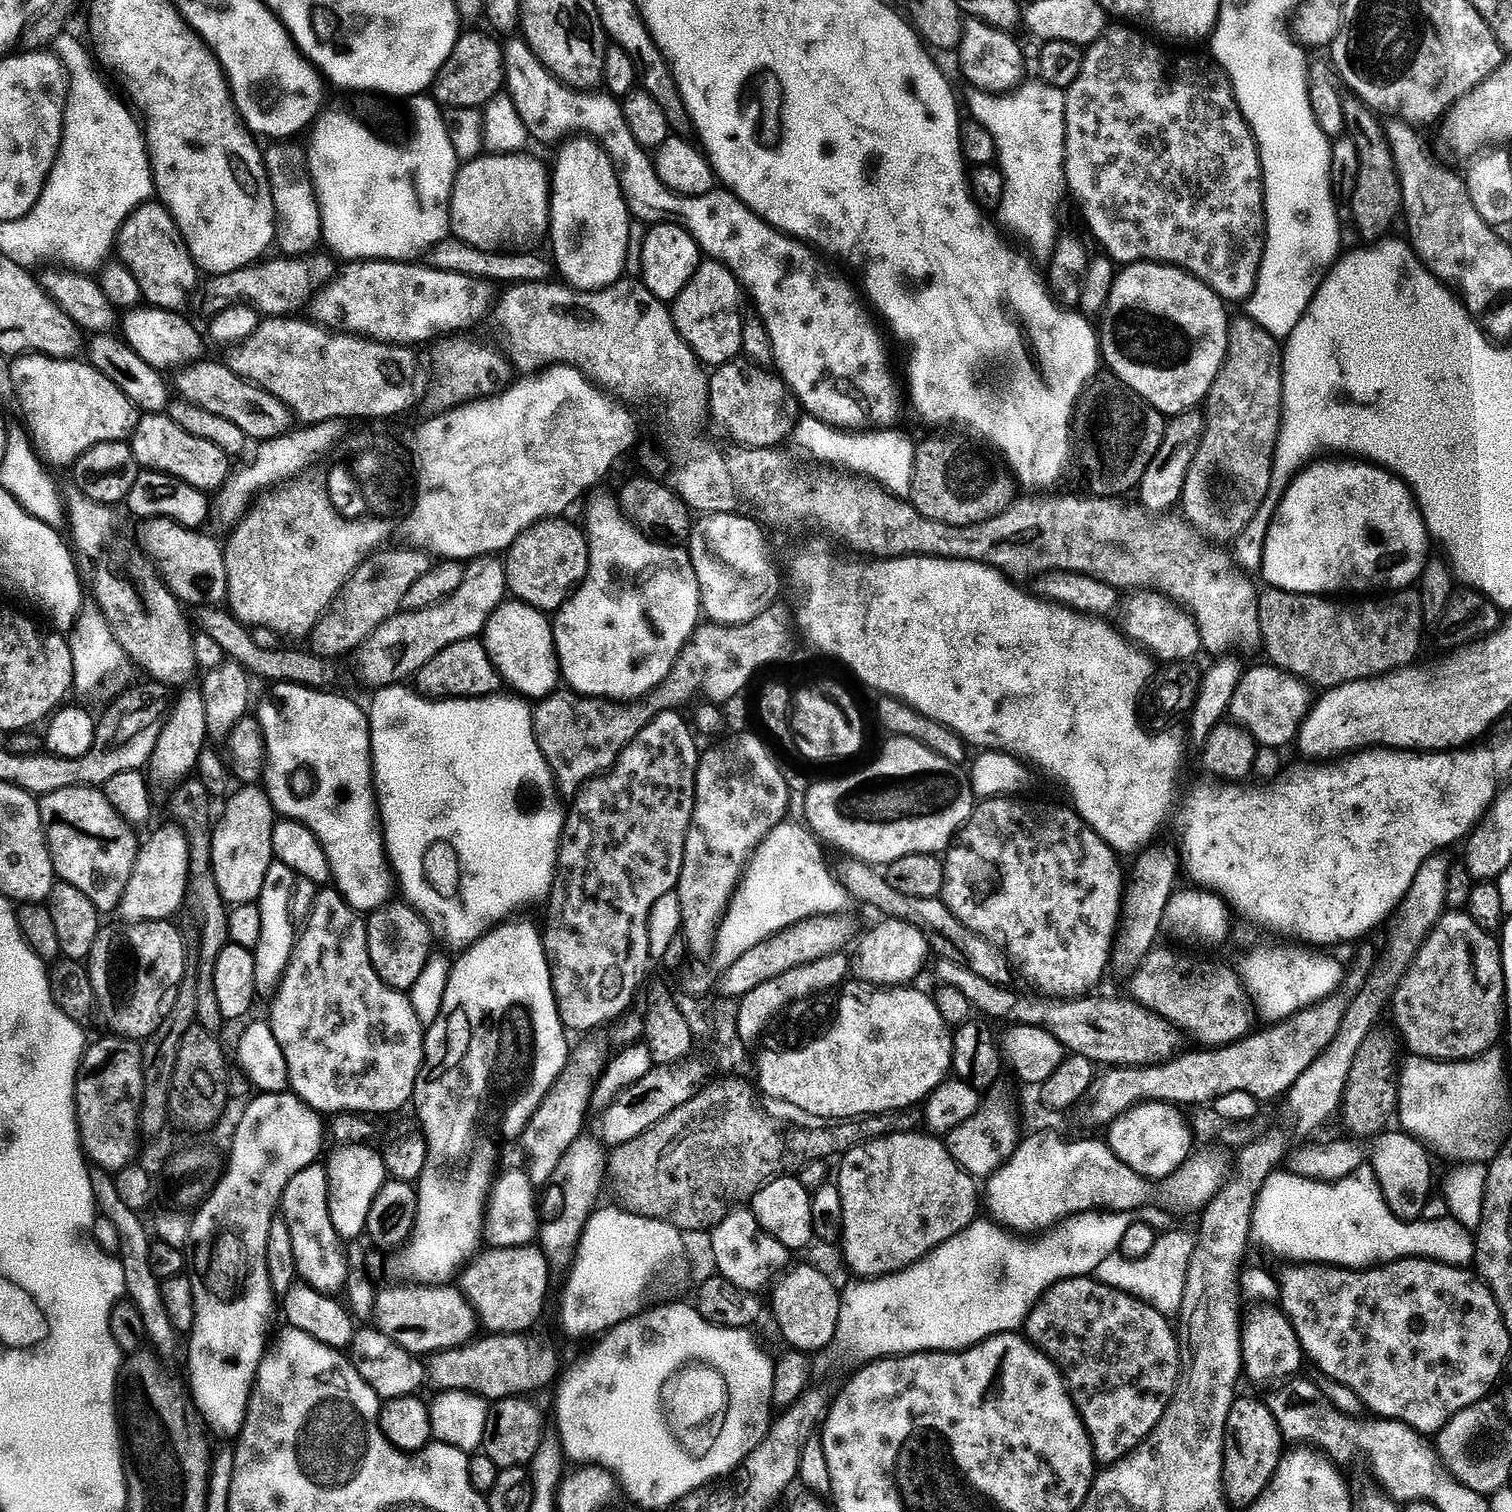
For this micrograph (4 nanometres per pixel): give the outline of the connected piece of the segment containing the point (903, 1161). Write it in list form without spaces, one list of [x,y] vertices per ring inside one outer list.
[[[921,1132],[884,1134],[843,1153],[838,1179],[843,1216],[842,1253],[847,1270],[853,1277],[893,1276],[930,1255],[977,1219],[977,1181],[962,1170],[958,1162],[954,1162],[943,1139]]]

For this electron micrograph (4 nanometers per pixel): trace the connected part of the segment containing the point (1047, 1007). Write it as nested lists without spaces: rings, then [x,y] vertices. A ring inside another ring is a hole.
[[[1080,996],[1078,1000],[1052,1000],[1050,998],[1032,998],[1024,1003],[1024,1001],[1019,1005],[1018,1008],[1018,1020],[1021,1024],[1034,1025],[1036,1027],[1044,1027],[1047,1032],[1054,1034],[1058,1038],[1059,1042],[1071,1055],[1076,1055],[1086,1058],[1092,1064],[1097,1066],[1104,1066],[1106,1068],[1113,1067],[1152,1067],[1154,1064],[1165,1063],[1170,1060],[1176,1053],[1176,1046],[1178,1044],[1178,1038],[1180,1039],[1179,1031],[1172,1027],[1168,1021],[1164,1021],[1158,1015],[1154,1015],[1153,1012],[1147,1011],[1145,1008],[1141,1007],[1135,1001],[1126,999],[1125,1000],[1114,1000],[1112,998],[1084,998],[1088,996]]]

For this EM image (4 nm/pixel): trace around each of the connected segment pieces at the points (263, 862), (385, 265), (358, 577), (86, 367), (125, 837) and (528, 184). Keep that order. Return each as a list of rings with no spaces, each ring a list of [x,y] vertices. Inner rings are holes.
[[[240,786],[223,805],[224,813],[219,813],[212,829],[212,876],[225,904],[237,906],[255,905],[262,894],[262,882],[266,882],[266,870],[274,862],[274,830],[278,823],[278,813],[272,807],[272,800],[260,786]]]
[[[369,260],[349,263],[336,280],[328,284],[322,293],[315,295],[312,305],[321,323],[328,328],[343,326],[349,333],[364,335],[373,340],[405,346],[421,346],[431,343],[430,334],[438,328],[466,330],[472,320],[472,287],[474,282],[466,275],[454,274],[451,269],[418,266],[416,262]]]
[[[420,546],[408,548],[392,548],[389,552],[377,551],[368,557],[354,570],[349,580],[344,581],[344,589],[332,599],[327,612],[310,633],[311,651],[317,656],[337,658],[347,652],[355,653],[369,640],[380,626],[392,616],[401,614],[404,599],[410,586],[431,570],[434,560],[427,556]]]
[[[24,354],[11,361],[15,399],[20,400],[24,420],[28,423],[27,431],[35,447],[49,465],[75,465],[78,457],[94,446],[127,441],[136,430],[138,409],[132,400],[126,398],[126,394],[118,390],[118,386],[114,386],[110,378],[93,368],[91,363],[79,364],[78,361],[76,358],[57,358],[43,354]]]
[[[99,787],[63,788],[54,794],[39,797],[38,803],[57,877],[63,883],[78,886],[78,890],[82,890],[82,894],[86,894],[86,898],[94,902],[100,913],[115,913],[122,902],[122,894],[126,894],[130,874],[134,874],[136,865],[138,839],[132,833],[135,832],[133,827],[121,819]]]
[[[480,154],[476,159],[469,160],[459,165],[456,181],[452,187],[452,203],[450,205],[450,228],[455,239],[477,248],[483,252],[500,252],[501,250],[528,250],[531,244],[536,244],[540,239],[547,237],[550,232],[550,174],[540,160],[525,154]]]

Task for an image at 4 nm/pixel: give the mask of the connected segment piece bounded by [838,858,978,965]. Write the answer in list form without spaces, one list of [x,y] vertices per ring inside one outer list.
[[[851,858],[845,859],[843,862],[845,864],[841,866],[840,872],[838,871],[838,879],[848,891],[849,897],[853,901],[861,900],[862,903],[869,904],[870,907],[884,912],[880,914],[883,914],[885,917],[894,920],[906,920],[909,924],[917,926],[923,925],[933,937],[935,937],[934,935],[941,936],[957,952],[955,955],[965,965],[972,960],[972,940],[976,940],[978,933],[970,930],[962,922],[958,922],[958,918],[954,918],[954,914],[945,906],[943,899],[922,900],[918,898],[906,898],[904,895],[898,894],[890,886],[887,875],[883,871],[877,870],[873,865],[863,864]]]

